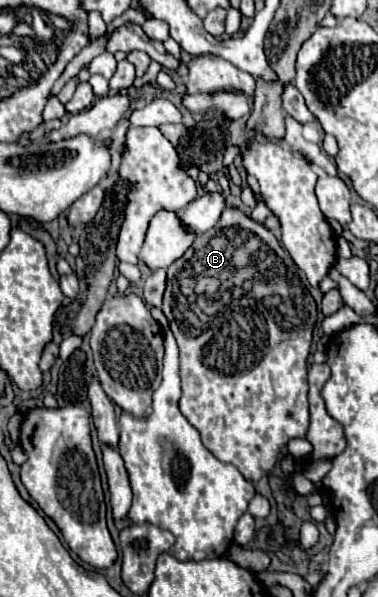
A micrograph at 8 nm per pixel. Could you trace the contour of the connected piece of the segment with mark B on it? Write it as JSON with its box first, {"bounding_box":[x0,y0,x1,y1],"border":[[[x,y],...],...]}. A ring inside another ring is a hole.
{"bounding_box":[163,208,317,480],"border":[[[225,208],[219,222],[199,234],[191,248],[183,254],[183,258],[175,260],[167,268],[167,290],[163,298],[163,314],[169,320],[171,332],[175,334],[177,346],[179,346],[179,376],[181,376],[181,400],[179,408],[183,416],[189,420],[193,428],[199,430],[201,440],[205,448],[215,454],[221,462],[233,464],[247,480],[259,480],[263,474],[267,474],[281,452],[281,448],[287,444],[289,438],[303,438],[309,426],[309,404],[307,404],[307,358],[309,358],[309,348],[311,348],[311,338],[313,338],[313,326],[317,320],[317,306],[307,288],[301,284],[299,276],[295,276],[297,266],[291,260],[289,252],[277,242],[277,238],[259,222],[253,222],[247,214],[243,214],[237,208]],[[303,328],[303,334],[297,336],[297,330]]]}

